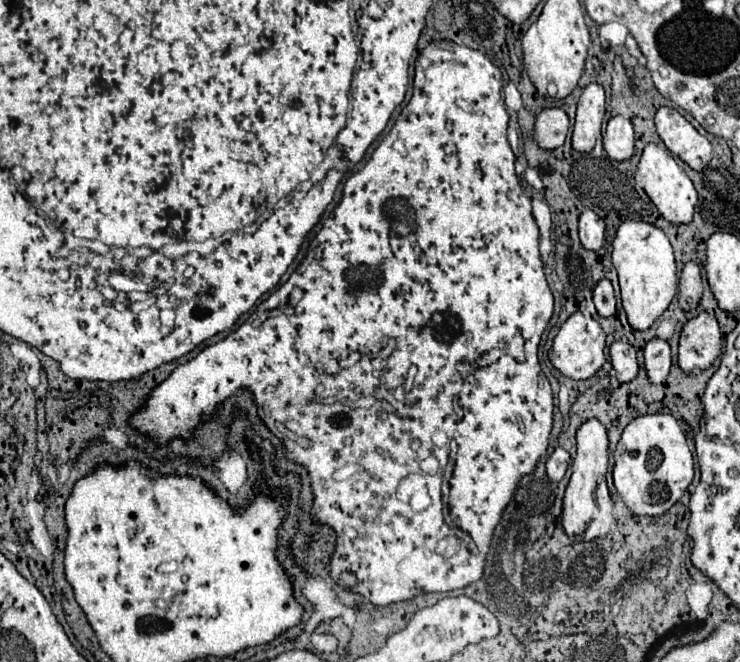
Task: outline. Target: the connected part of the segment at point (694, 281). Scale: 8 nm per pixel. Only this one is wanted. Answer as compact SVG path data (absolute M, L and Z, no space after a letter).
M686 262L680 272L680 286L678 286L678 302L684 312L696 310L702 298L702 278L700 268L696 262Z

